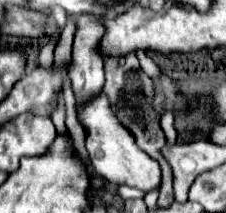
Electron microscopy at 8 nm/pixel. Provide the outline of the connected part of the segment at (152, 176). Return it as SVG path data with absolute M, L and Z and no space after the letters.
M98 95L90 103L86 103L84 109L78 111L78 121L88 129L86 149L90 155L90 163L98 175L102 175L108 183L130 185L130 187L136 187L144 193L160 187L160 181L162 181L160 163L150 159L150 155L146 155L134 143L134 137L130 135L130 131L126 127L122 127L122 123L116 119L114 111L110 109L106 95Z

